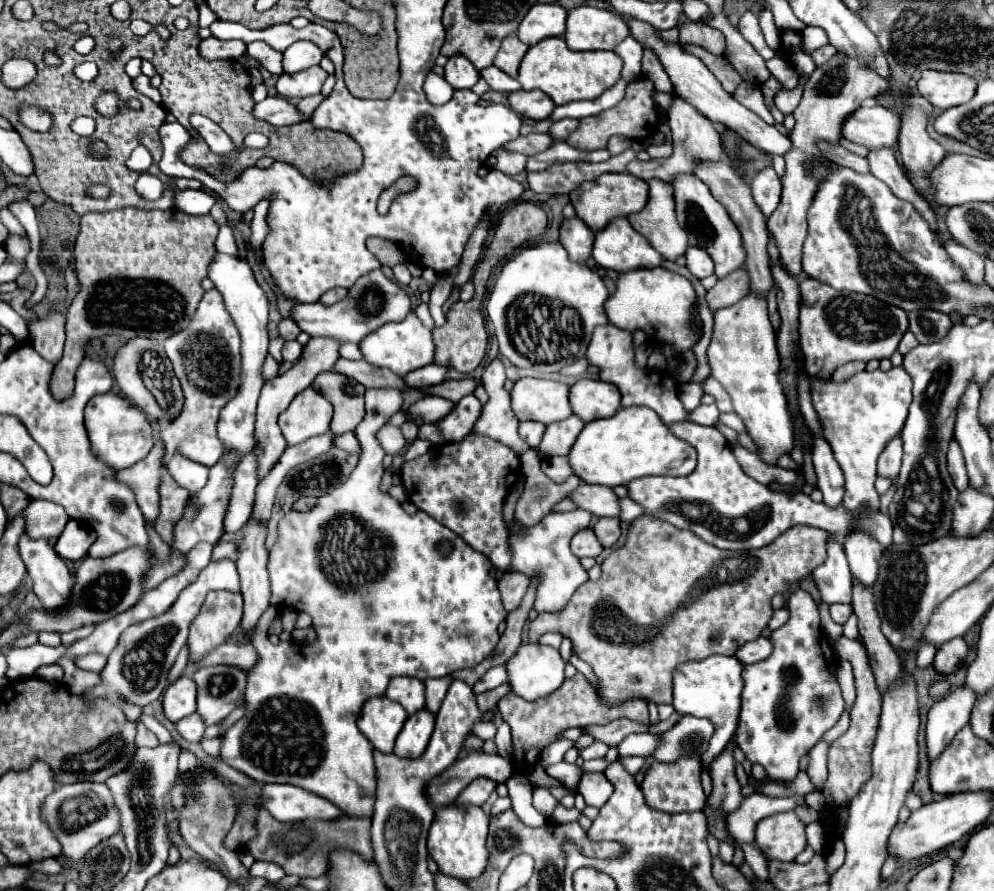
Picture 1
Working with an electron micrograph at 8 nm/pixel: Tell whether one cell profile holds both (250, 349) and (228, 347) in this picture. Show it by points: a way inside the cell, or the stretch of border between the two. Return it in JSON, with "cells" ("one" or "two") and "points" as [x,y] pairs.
{"cells":"two","points":[[215,287],[223,295],[227,312],[231,315],[239,331],[242,358],[240,384],[237,394],[221,410],[217,426]]}

